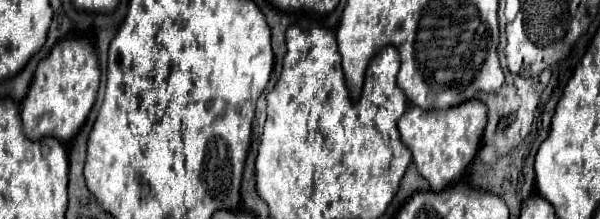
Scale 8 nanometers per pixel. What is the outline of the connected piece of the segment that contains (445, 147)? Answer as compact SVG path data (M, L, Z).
M472 99L464 105L448 111L424 111L420 107L408 107L398 121L400 137L414 155L418 173L430 183L432 191L442 191L446 185L460 179L470 161L476 157L480 139L486 127L486 105Z

